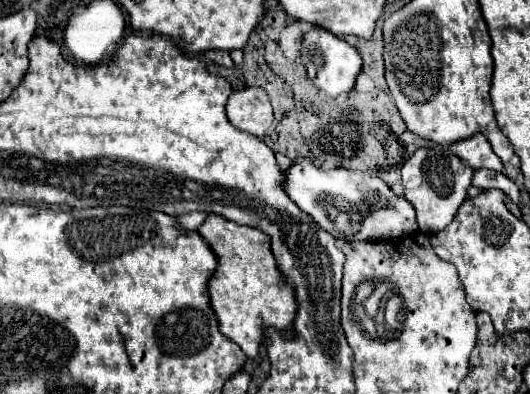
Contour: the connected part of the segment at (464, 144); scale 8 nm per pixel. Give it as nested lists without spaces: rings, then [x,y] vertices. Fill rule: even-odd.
[[[478,133],[470,139],[464,139],[464,141],[458,141],[458,143],[452,143],[450,145],[450,151],[454,155],[458,155],[464,163],[468,163],[472,169],[492,169],[492,171],[498,171],[502,173],[502,161],[498,159],[498,155],[492,151],[488,139]]]

